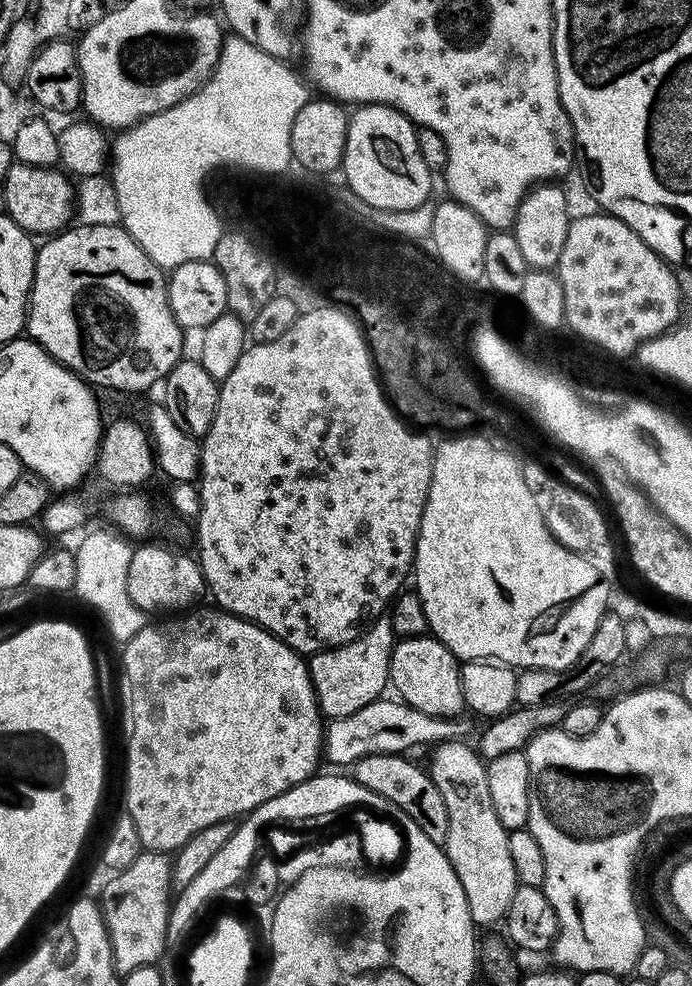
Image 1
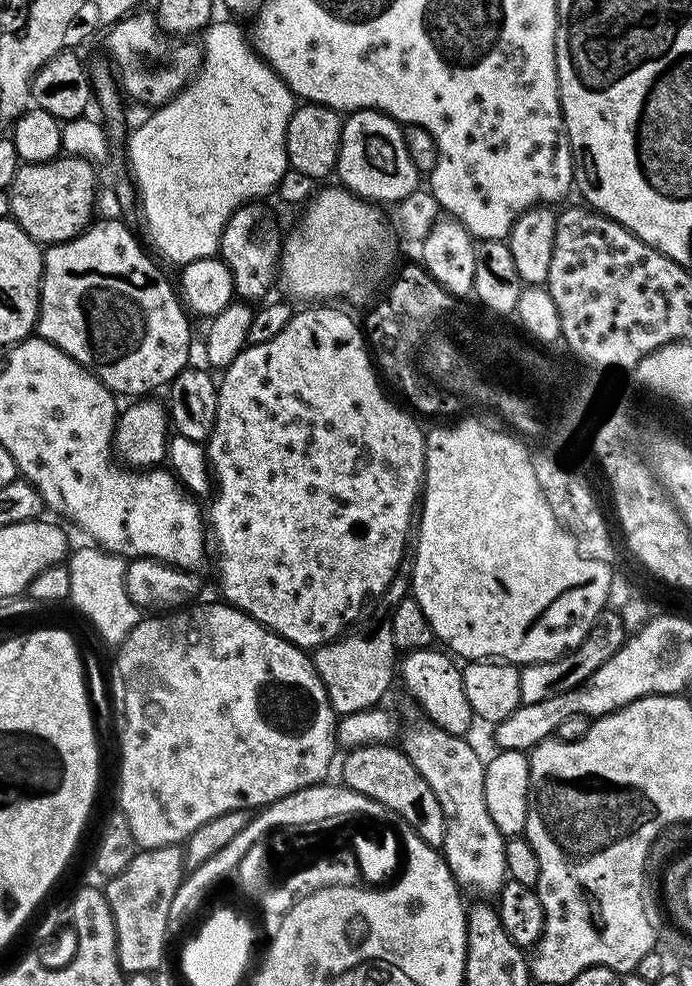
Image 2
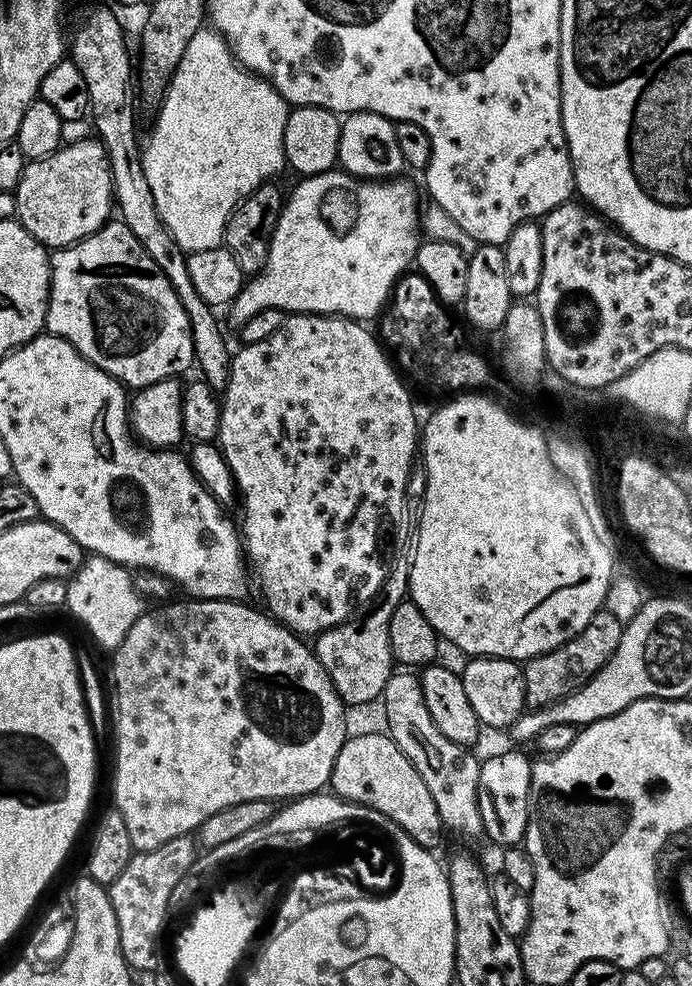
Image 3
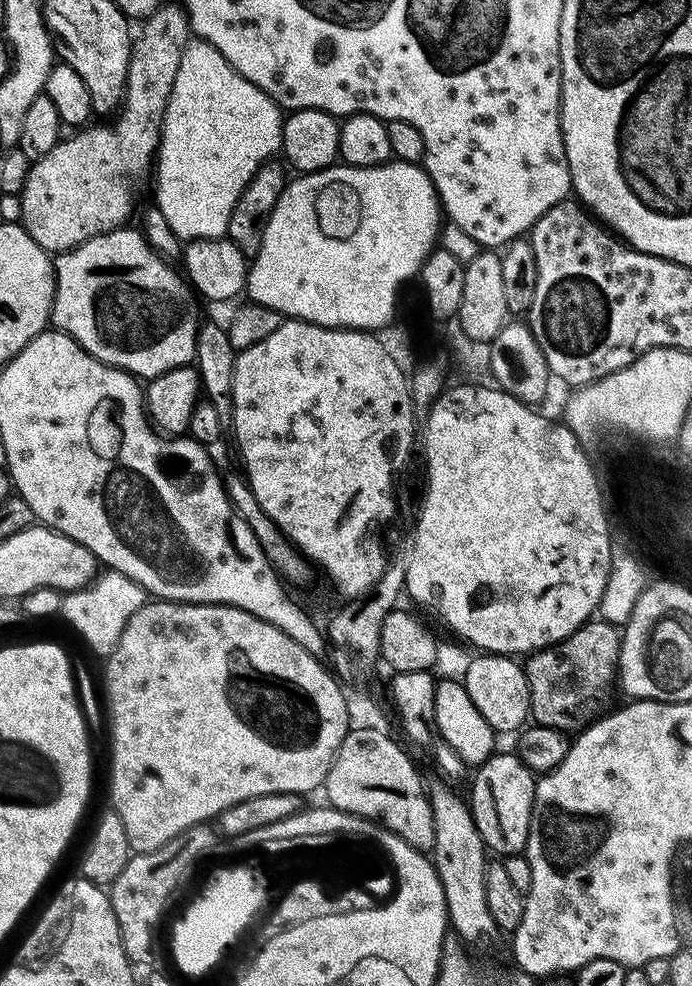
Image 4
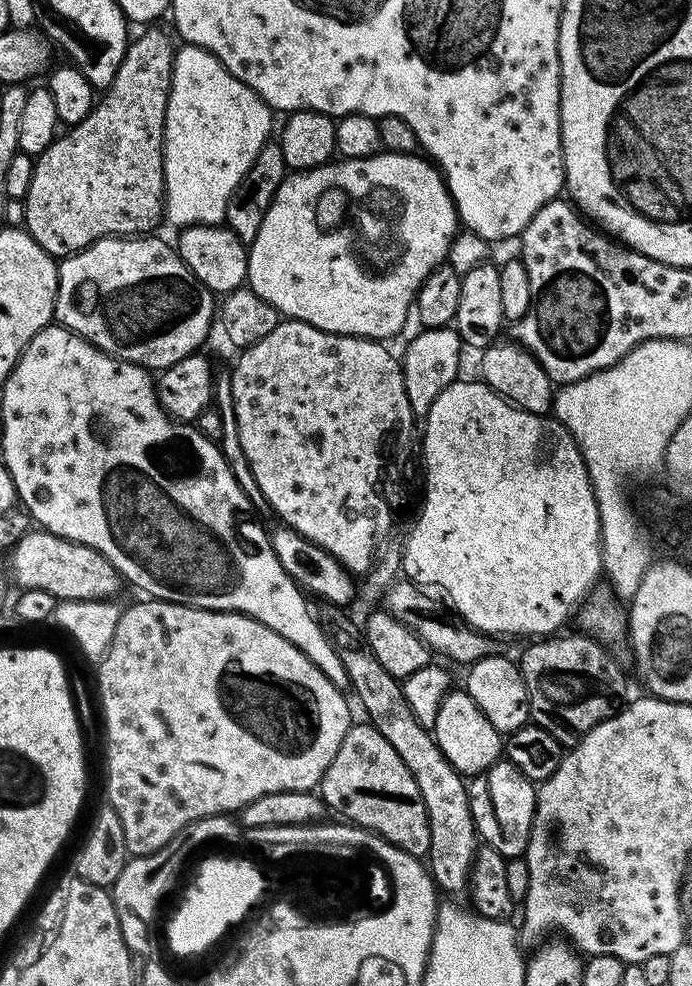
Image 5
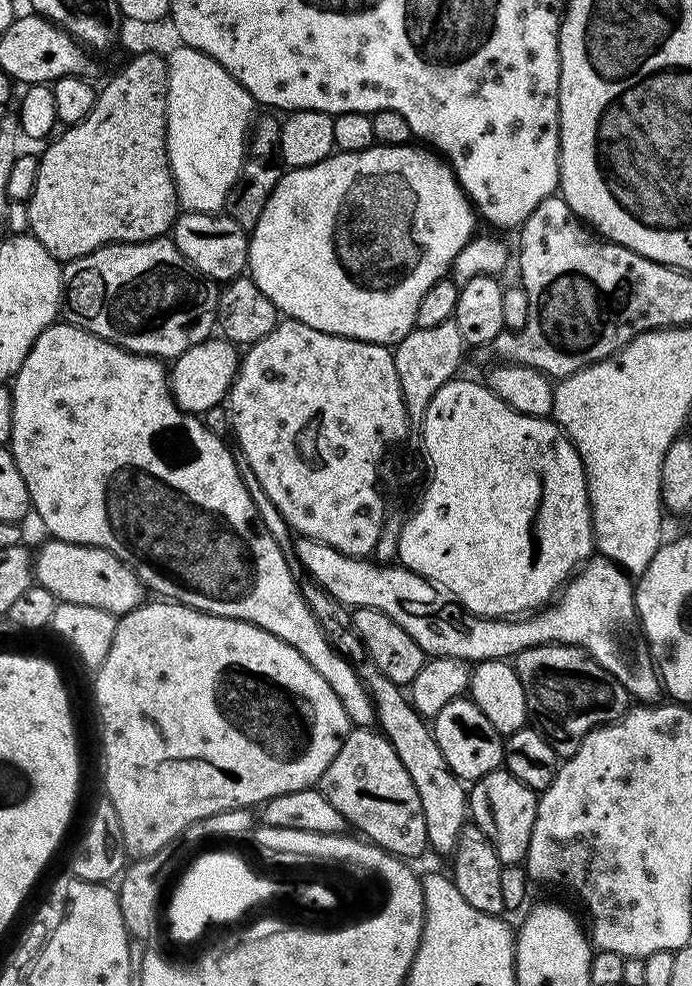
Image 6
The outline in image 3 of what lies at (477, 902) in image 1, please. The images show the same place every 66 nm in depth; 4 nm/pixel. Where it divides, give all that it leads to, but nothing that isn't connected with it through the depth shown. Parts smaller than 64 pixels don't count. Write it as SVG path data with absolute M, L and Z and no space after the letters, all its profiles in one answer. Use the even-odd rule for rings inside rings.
M408 670L395 671L383 688L381 701L388 726L387 735L402 750L402 754L410 759L411 765L426 782L445 829L466 838L479 837L484 831L477 804L479 757L475 757L469 747L451 742L433 724L425 699L422 698L420 679L415 673Z

